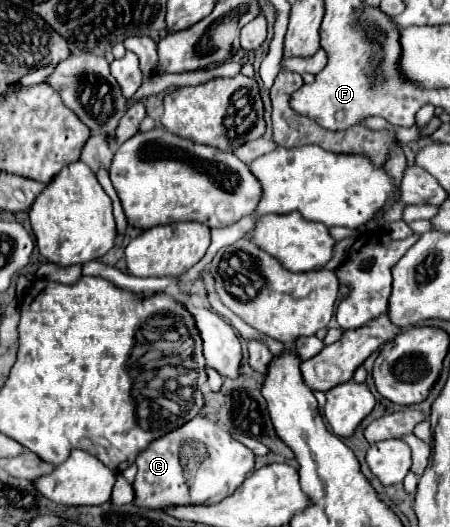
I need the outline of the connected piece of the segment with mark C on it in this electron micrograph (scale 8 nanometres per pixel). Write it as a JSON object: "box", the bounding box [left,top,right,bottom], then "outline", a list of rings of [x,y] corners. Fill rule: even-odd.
{"box":[134,417,254,509],"outline":[[[194,417],[180,429],[166,433],[164,437],[154,439],[140,455],[136,457],[138,473],[134,479],[134,505],[144,509],[168,509],[176,505],[210,505],[228,497],[236,487],[246,479],[254,469],[254,453],[230,437],[218,423],[208,421],[206,417]]]}

